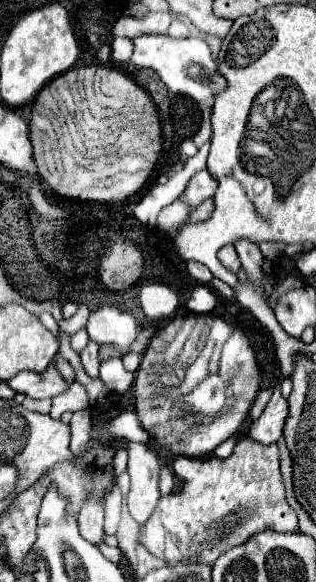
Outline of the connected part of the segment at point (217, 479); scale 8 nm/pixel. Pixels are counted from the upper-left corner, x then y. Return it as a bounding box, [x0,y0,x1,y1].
[140,436,298,566]

